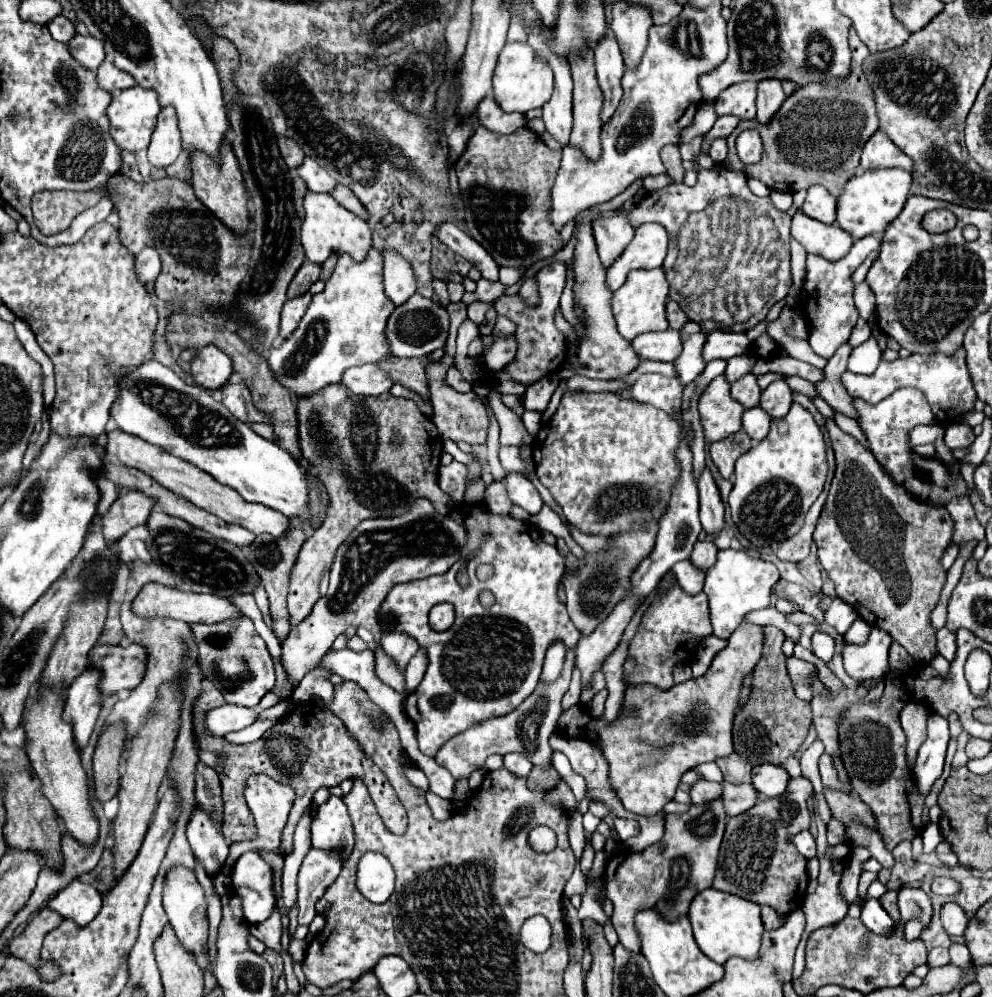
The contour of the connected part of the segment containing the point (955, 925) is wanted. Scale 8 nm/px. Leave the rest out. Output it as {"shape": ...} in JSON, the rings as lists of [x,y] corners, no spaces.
{"shape":[[[948,902],[948,904],[942,906],[942,924],[944,924],[944,930],[946,930],[950,936],[958,938],[958,936],[964,934],[966,924],[968,924],[968,918],[966,918],[964,910],[962,910],[958,904]]]}

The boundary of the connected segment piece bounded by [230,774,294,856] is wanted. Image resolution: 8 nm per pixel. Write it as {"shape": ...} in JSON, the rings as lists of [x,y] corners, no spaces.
{"shape":[[[254,774],[248,778],[246,788],[244,788],[244,796],[248,802],[248,808],[252,810],[254,822],[256,822],[256,840],[246,840],[246,842],[238,842],[234,844],[234,850],[230,852],[274,852],[278,856],[286,856],[284,850],[280,850],[280,838],[282,838],[282,830],[286,826],[290,808],[294,804],[294,790],[288,784],[280,784],[276,780],[272,780],[270,776],[264,774]]]}

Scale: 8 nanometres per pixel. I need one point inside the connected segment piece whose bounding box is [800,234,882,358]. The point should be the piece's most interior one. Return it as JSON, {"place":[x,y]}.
{"place":[826,297]}

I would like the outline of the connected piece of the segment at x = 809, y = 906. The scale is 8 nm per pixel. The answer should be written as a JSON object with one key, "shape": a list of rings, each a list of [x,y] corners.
{"shape":[[[842,844],[842,846],[828,846],[824,856],[820,856],[820,874],[818,874],[818,888],[814,894],[806,896],[806,902],[802,906],[804,914],[806,914],[806,930],[804,930],[804,936],[798,944],[798,950],[796,950],[796,960],[794,960],[794,978],[800,978],[802,972],[804,972],[804,948],[806,948],[806,940],[808,936],[818,930],[818,928],[824,928],[824,926],[832,926],[836,924],[840,918],[846,916],[848,912],[848,902],[842,898],[838,886],[840,886],[840,880],[842,880],[842,872],[846,868],[846,860],[848,860],[848,854],[850,854],[850,846]]]}

